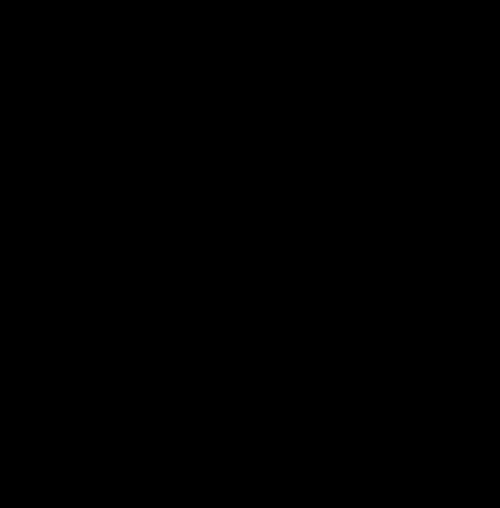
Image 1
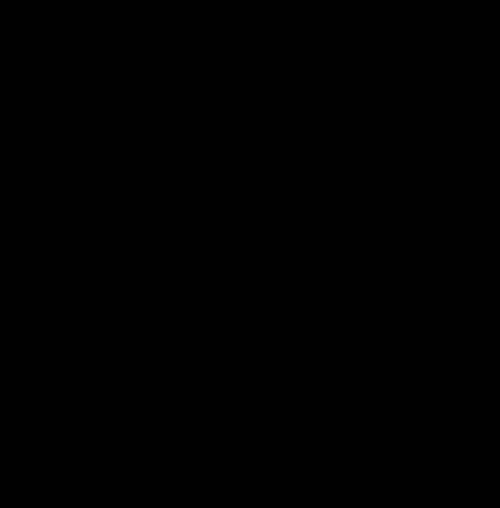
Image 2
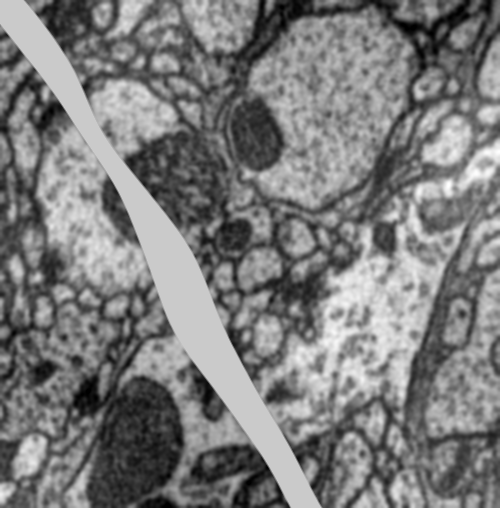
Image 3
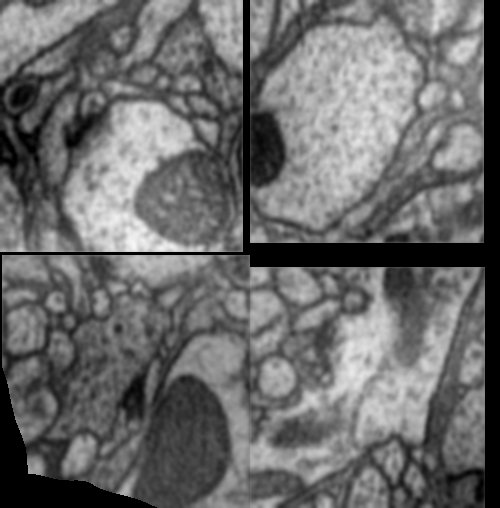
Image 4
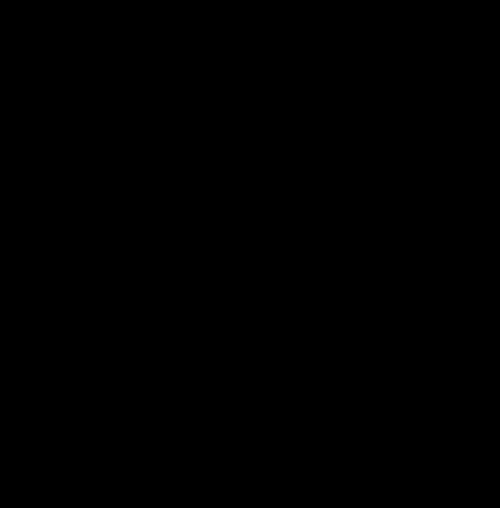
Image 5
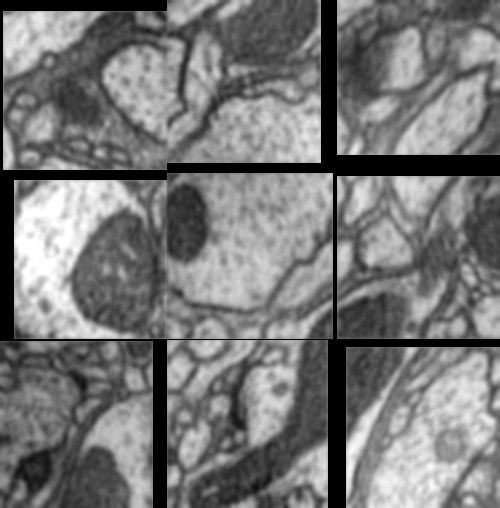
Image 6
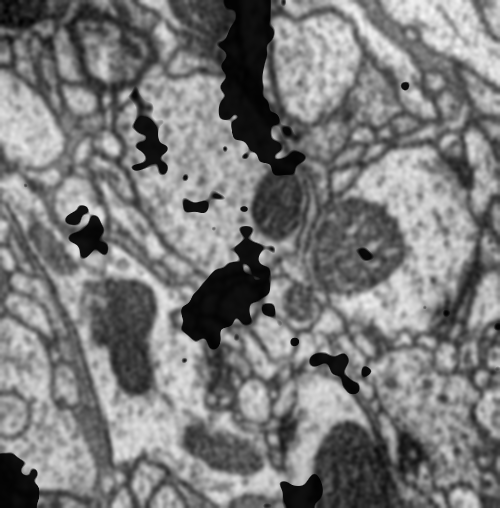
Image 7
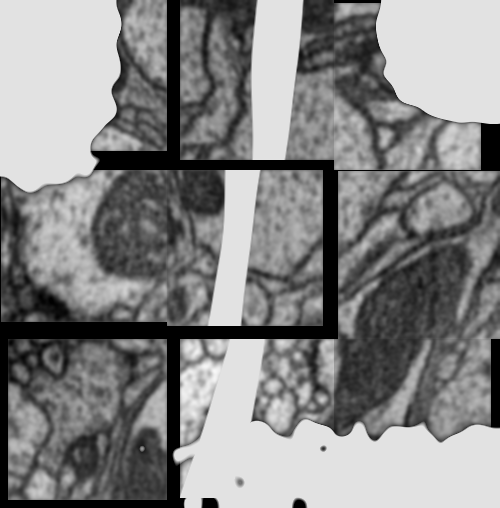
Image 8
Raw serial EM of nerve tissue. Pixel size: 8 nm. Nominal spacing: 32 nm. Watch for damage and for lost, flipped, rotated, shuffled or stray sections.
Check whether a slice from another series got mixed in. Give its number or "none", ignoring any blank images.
none

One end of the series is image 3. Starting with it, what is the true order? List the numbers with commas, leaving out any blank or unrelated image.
3, 4, 7, 6, 8

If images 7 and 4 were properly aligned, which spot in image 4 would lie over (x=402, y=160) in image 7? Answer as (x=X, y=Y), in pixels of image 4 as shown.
(x=145, y=113)

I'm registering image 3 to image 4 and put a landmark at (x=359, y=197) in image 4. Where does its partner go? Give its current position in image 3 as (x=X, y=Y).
(x=354, y=183)

